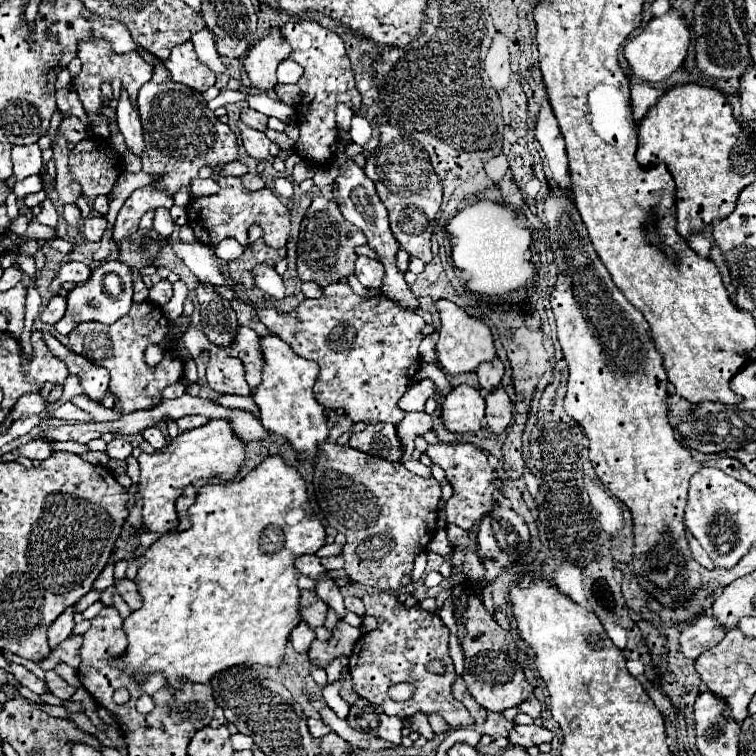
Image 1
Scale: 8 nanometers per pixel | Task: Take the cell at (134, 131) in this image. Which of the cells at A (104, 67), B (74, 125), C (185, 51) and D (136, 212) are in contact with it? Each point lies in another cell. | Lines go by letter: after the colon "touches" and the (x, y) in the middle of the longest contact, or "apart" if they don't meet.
A: touches (128, 94)
B: apart
C: apart
D: apart

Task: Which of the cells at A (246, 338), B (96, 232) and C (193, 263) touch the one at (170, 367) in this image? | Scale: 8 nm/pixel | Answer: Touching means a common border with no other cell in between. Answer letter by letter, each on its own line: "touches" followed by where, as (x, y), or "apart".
A: apart
B: apart
C: apart

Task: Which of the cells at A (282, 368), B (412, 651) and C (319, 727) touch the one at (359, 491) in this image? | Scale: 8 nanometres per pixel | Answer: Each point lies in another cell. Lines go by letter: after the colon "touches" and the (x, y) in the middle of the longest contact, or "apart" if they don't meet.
A: touches (318, 448)
B: touches (383, 590)
C: apart

